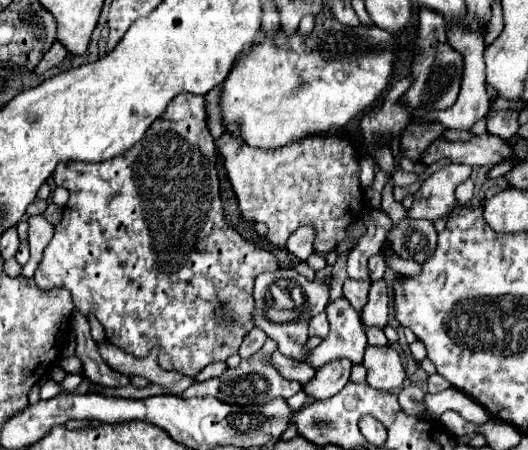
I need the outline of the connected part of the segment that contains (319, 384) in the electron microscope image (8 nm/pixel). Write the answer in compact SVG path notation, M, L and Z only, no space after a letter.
M332 360L330 364L322 366L314 380L308 382L304 386L304 392L316 400L324 400L334 396L336 392L340 392L344 388L344 384L348 384L350 380L350 372L352 372L352 362L350 360Z

